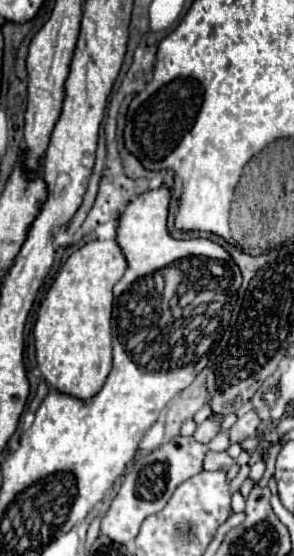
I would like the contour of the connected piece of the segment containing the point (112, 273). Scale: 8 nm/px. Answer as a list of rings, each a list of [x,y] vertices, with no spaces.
[[[116,238],[92,240],[74,250],[46,294],[34,326],[36,360],[44,380],[58,392],[90,400],[112,370],[112,288],[126,270]]]

